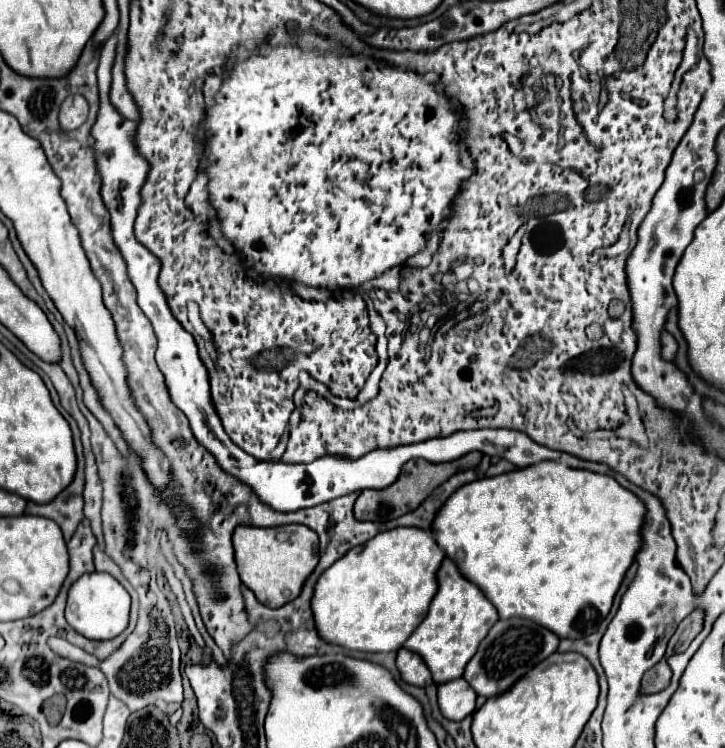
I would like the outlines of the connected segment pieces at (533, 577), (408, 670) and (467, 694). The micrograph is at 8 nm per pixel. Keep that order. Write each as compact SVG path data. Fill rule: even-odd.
M544 461L532 467L524 467L524 469L516 469L504 475L496 475L496 477L486 477L486 479L478 479L474 483L466 483L462 485L456 493L452 493L446 503L442 505L442 509L436 511L436 517L430 525L432 531L432 539L438 543L438 547L458 565L460 573L472 581L484 595L486 599L496 607L500 619L510 619L510 617L522 617L522 619L530 619L538 625L544 625L548 631L556 633L560 639L580 639L586 637L590 633L596 631L596 621L602 621L612 607L612 599L622 583L622 577L626 573L626 569L630 567L638 547L640 547L640 527L644 519L644 505L642 501L632 495L630 491L626 491L624 487L620 487L612 477L608 475L598 475L592 471L582 471L582 469L570 469L564 463L558 461Z
M400 649L398 657L396 657L396 667L398 667L398 671L400 671L400 675L406 683L416 685L416 687L432 685L430 671L424 665L424 661L420 659L420 655L416 655L412 651L406 651L406 649Z
M454 679L438 685L440 713L450 721L462 721L476 709L476 693L464 679Z

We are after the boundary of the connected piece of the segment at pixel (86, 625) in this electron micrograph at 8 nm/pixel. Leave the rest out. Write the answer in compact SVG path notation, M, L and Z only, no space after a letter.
M84 573L80 579L76 579L68 591L66 601L66 621L84 637L102 641L112 639L120 635L128 625L128 613L130 613L130 595L128 591L108 573Z

